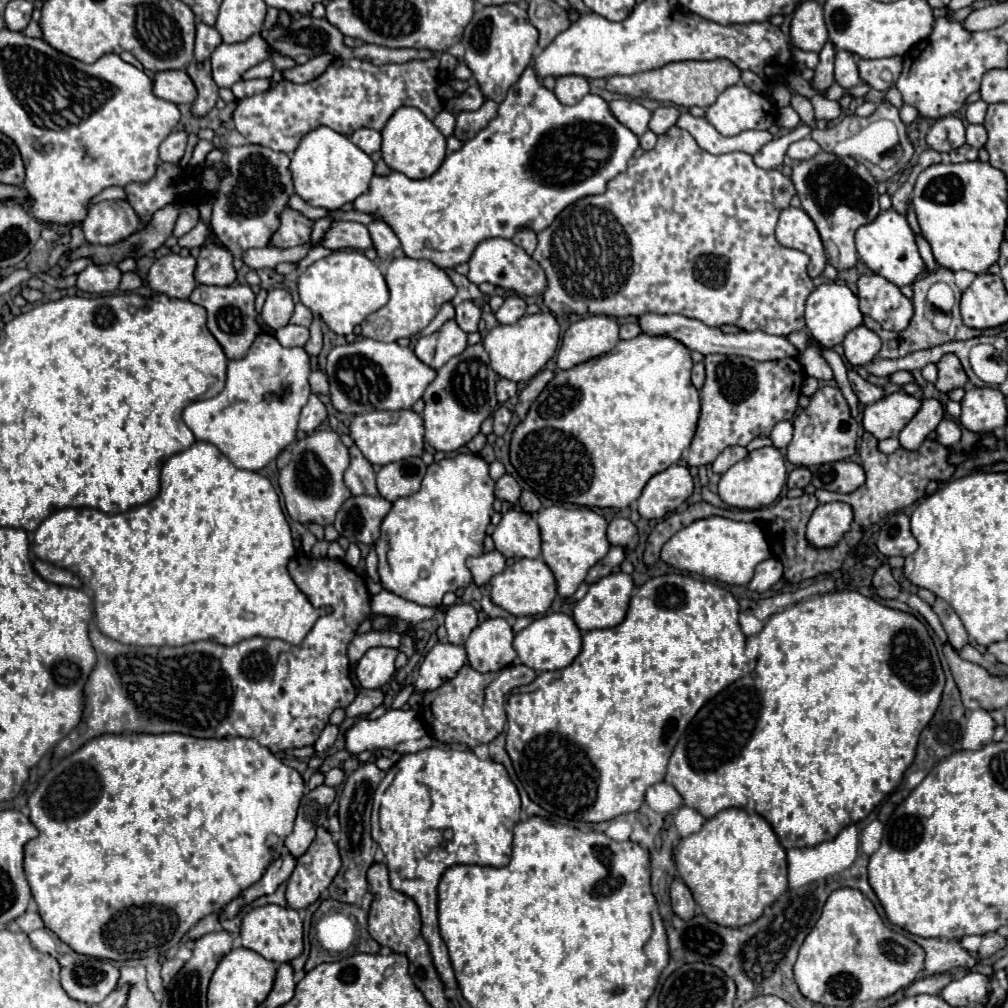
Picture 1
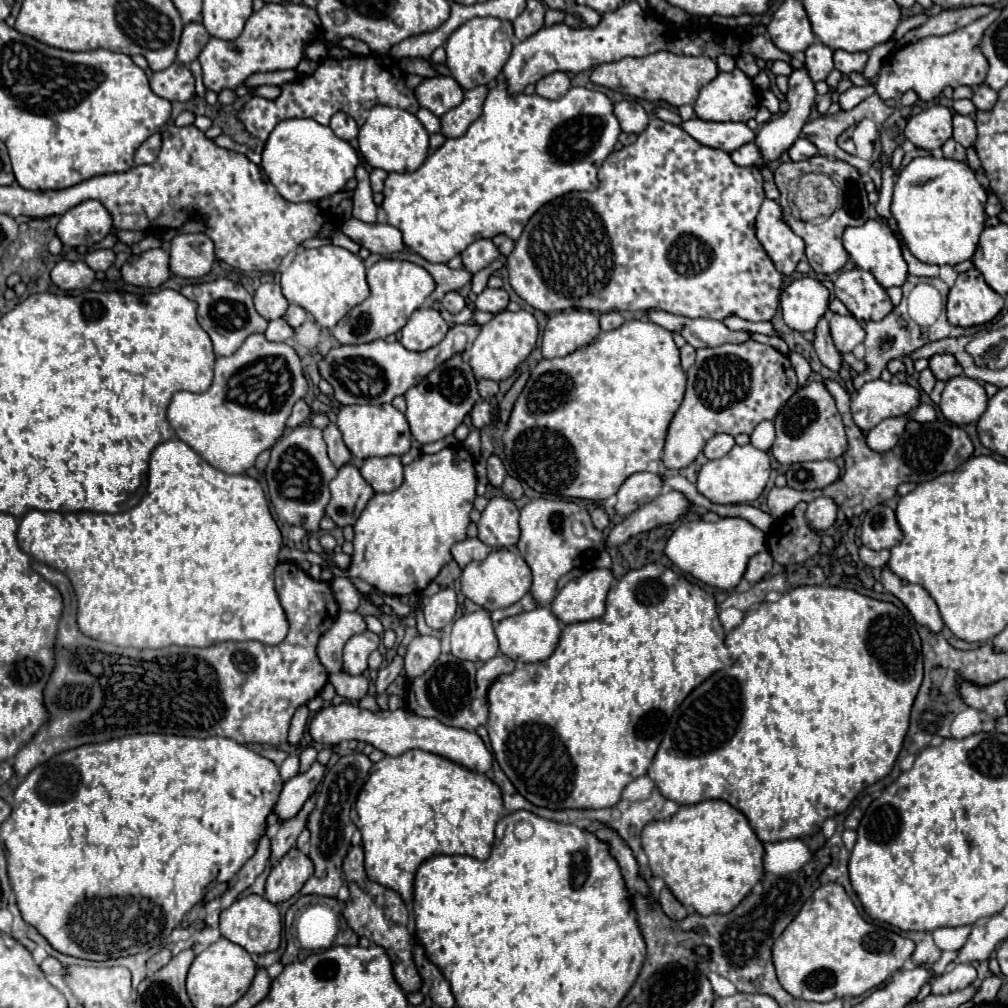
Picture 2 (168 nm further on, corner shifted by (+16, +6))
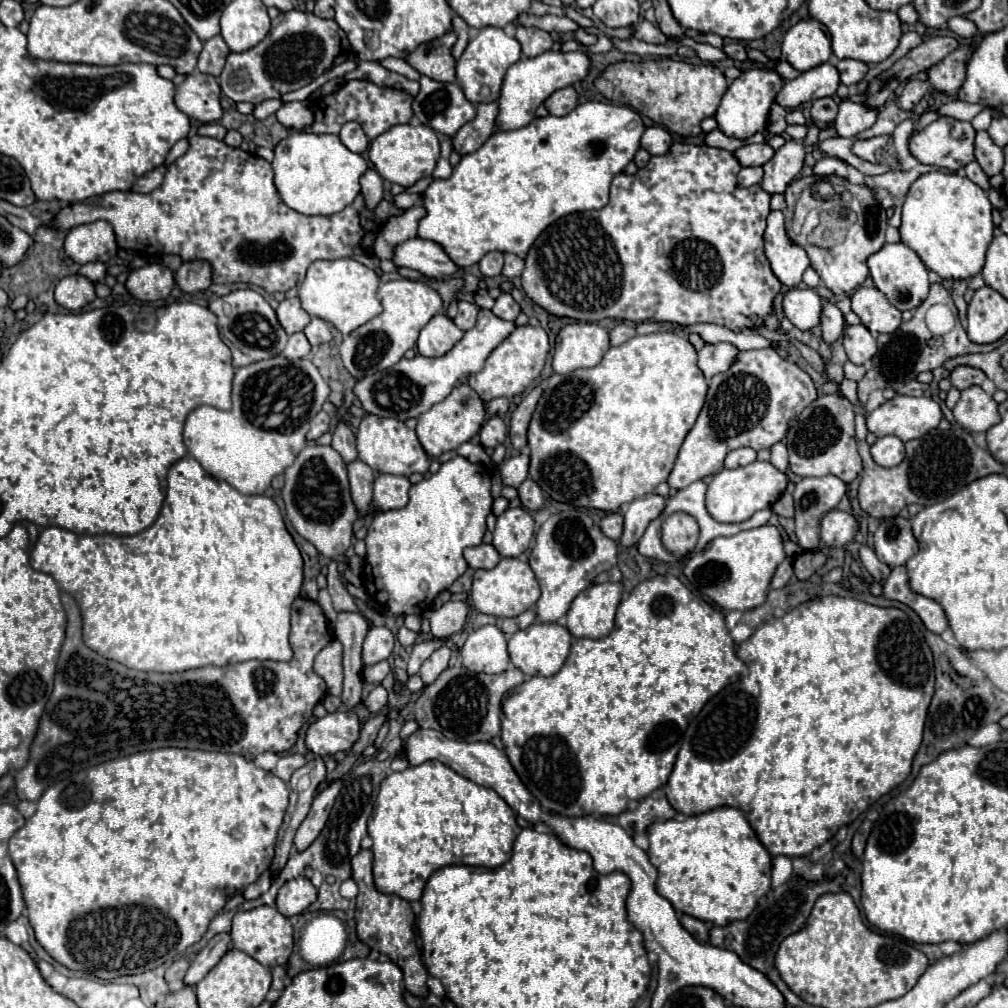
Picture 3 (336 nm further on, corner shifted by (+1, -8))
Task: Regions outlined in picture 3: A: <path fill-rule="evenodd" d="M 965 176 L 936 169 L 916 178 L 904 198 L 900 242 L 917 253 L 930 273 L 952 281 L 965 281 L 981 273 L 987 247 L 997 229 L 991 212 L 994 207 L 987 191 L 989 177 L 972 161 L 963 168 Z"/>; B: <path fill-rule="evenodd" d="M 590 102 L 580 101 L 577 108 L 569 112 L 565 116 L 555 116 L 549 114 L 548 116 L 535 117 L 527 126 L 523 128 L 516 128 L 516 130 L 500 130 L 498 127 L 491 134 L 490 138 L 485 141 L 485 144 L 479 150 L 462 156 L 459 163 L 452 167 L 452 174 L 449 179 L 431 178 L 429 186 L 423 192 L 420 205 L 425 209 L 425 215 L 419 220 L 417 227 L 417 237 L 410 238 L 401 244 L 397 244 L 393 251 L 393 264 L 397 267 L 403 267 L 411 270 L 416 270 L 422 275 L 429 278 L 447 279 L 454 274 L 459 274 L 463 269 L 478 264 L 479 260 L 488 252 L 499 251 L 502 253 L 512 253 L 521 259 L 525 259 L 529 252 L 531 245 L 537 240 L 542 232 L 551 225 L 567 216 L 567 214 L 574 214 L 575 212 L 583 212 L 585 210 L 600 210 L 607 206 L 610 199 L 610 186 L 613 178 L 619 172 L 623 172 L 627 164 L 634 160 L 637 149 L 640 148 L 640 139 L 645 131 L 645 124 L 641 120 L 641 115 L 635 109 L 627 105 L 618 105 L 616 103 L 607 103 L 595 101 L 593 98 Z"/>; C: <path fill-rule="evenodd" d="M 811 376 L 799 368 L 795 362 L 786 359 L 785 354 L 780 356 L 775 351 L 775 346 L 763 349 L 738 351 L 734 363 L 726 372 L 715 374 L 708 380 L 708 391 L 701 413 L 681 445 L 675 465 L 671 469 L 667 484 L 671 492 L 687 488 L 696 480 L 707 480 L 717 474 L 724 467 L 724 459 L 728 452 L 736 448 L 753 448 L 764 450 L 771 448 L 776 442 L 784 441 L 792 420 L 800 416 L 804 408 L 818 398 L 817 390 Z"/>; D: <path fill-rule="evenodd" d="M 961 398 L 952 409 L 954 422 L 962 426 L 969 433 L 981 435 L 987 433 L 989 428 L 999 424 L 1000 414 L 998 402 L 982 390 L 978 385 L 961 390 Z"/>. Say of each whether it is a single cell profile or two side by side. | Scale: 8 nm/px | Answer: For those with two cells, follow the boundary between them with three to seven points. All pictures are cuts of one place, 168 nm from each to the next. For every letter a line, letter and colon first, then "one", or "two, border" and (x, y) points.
A: two, border (966, 175), (968, 179), (986, 192)
B: two, border (417, 237), (434, 241), (460, 270)
C: one
D: one

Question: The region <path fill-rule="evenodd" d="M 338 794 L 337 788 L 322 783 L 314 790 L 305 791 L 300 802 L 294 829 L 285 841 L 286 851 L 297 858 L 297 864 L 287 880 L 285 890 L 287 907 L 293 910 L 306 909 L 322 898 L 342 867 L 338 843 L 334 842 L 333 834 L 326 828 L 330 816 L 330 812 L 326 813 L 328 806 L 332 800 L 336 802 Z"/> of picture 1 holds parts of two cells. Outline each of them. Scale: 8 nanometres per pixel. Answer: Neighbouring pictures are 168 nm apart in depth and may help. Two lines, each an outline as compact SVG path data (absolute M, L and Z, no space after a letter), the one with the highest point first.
M321 784L314 790L305 791L298 808L296 823L292 833L287 836L285 849L294 858L300 858L306 854L314 841L319 826L327 825L330 816L328 806L338 798L337 788Z
M325 825L319 826L310 848L308 848L306 854L297 859L297 864L295 864L286 883L285 898L288 901L287 907L297 911L300 908L306 909L326 894L327 888L330 887L342 867L338 843L334 842L332 836L333 834Z

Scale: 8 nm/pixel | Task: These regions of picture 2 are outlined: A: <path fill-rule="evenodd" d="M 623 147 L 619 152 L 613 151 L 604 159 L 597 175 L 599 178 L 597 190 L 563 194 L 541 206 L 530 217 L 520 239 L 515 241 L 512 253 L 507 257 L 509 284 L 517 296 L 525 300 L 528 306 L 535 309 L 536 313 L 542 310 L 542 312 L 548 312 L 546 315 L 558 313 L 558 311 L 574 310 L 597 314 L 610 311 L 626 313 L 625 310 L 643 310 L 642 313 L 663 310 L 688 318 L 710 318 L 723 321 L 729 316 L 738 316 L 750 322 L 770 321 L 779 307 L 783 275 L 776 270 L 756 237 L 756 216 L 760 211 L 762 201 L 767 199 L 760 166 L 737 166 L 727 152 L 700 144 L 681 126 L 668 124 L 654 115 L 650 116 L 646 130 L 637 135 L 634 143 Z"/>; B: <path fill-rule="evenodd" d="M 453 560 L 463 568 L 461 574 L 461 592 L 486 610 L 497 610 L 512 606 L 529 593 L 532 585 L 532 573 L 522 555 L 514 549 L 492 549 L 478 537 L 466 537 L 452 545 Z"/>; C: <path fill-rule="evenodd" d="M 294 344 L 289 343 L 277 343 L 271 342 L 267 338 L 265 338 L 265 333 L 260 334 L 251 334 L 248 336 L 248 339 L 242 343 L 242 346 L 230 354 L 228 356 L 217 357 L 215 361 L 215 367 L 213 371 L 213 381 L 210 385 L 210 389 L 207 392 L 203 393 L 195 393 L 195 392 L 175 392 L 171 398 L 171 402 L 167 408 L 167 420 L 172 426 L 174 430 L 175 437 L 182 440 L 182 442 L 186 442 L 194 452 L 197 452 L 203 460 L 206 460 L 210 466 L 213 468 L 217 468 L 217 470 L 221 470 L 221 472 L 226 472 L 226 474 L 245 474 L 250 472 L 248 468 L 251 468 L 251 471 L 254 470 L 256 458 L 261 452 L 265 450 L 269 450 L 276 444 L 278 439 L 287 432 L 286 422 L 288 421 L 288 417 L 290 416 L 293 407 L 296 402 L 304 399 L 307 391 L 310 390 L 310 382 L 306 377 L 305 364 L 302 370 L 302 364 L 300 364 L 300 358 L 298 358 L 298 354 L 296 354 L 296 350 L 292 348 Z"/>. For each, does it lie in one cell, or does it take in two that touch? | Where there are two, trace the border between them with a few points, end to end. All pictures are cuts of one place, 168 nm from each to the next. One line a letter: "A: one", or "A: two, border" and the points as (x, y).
A: one
B: two, border (493, 549), (485, 558), (479, 561), (472, 560), (463, 569)
C: one

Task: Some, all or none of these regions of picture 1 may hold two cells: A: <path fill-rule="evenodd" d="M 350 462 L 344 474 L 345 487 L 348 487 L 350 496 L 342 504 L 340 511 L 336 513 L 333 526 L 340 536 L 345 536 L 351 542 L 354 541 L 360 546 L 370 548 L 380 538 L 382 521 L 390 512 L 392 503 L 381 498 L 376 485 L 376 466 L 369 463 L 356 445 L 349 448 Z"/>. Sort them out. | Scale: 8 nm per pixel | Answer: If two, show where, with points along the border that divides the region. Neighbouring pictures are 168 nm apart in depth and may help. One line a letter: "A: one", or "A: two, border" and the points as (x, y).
A: two, border (378, 495), (362, 494), (350, 496)

